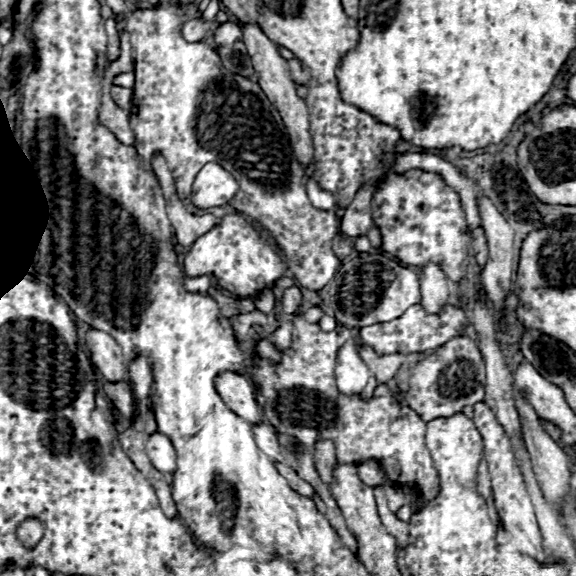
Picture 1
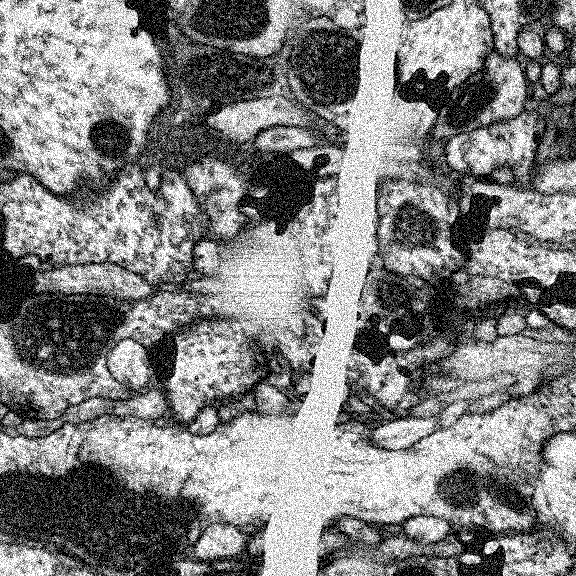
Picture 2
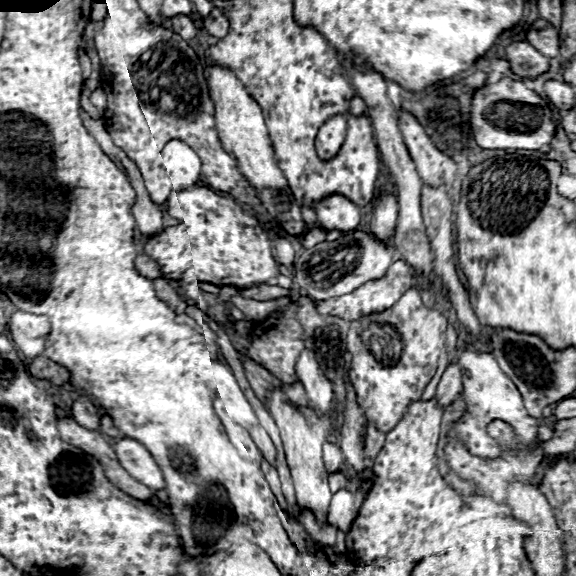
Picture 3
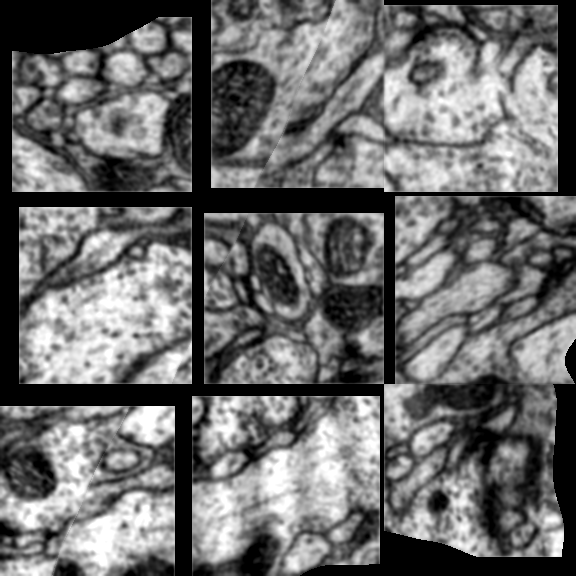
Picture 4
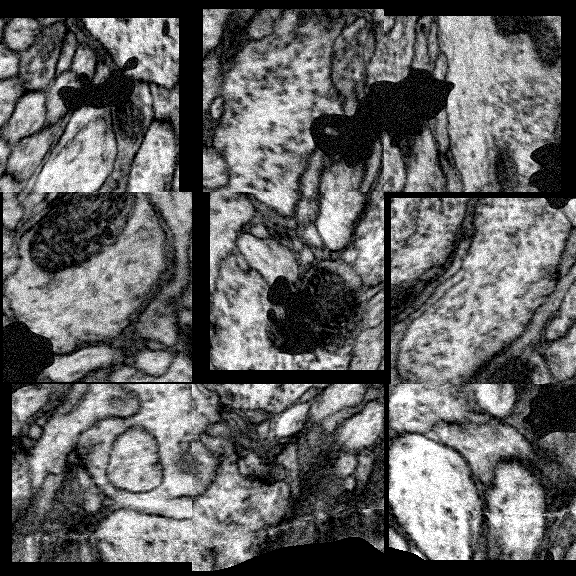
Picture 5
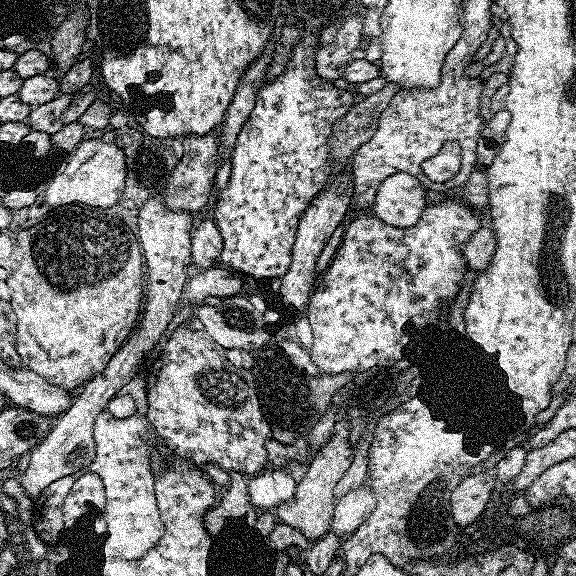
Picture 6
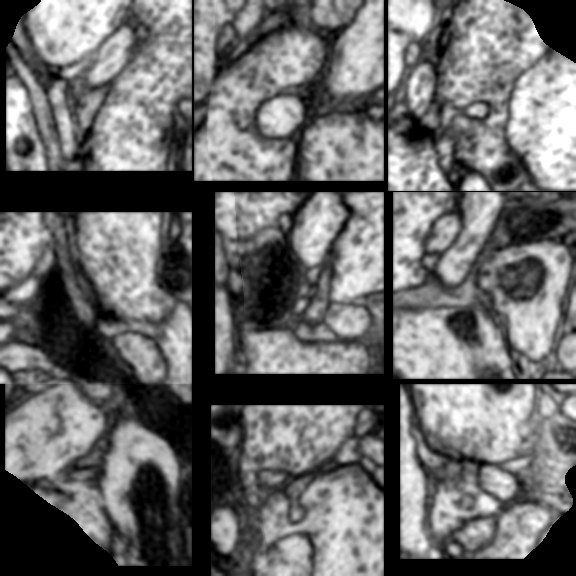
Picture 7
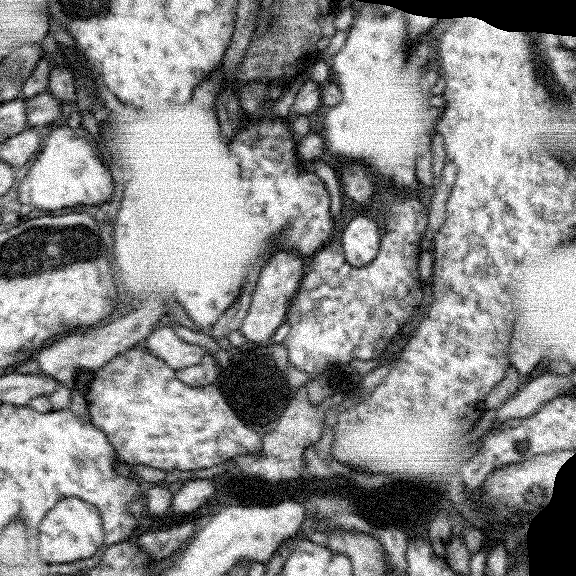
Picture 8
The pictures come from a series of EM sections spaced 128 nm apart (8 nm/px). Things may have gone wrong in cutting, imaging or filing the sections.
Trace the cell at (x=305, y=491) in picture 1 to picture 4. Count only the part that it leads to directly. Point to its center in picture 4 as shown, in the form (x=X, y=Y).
(x=519, y=308)

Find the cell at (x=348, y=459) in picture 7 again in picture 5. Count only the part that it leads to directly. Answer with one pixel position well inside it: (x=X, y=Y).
(x=228, y=207)

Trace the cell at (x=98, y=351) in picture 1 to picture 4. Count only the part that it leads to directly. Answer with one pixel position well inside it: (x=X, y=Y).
(x=307, y=554)

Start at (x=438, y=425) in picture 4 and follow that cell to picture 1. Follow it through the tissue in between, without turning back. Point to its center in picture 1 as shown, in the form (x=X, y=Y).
(x=161, y=453)

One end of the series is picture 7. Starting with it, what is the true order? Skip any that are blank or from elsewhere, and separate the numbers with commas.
7, 8, 5, 6, 4, 3, 2, 1

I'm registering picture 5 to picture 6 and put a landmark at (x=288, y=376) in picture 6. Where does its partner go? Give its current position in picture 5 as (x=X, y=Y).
(x=329, y=302)

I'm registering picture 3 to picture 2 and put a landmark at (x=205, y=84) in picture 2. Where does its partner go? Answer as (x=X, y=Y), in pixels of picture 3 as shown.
(x=438, y=127)

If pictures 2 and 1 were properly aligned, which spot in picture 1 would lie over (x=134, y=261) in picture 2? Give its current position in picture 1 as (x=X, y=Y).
(x=331, y=160)

